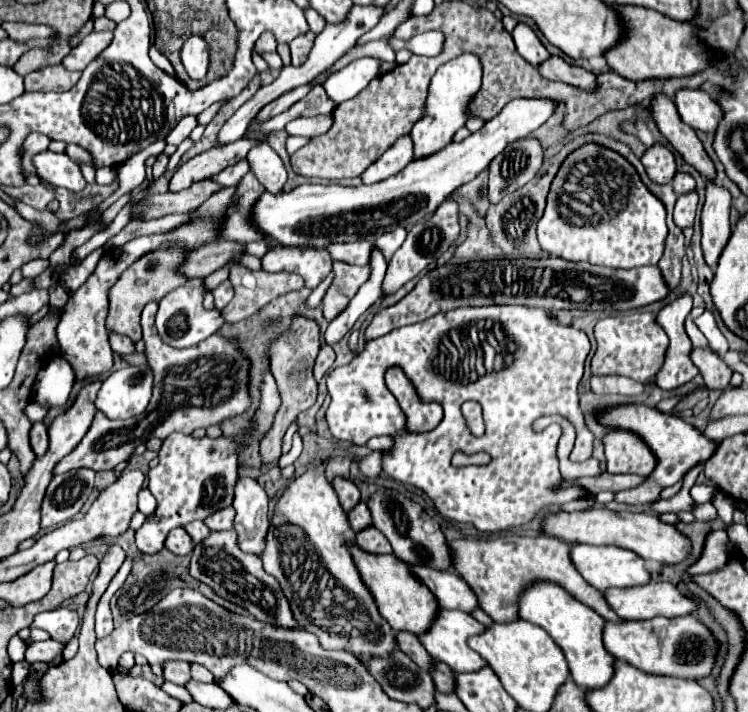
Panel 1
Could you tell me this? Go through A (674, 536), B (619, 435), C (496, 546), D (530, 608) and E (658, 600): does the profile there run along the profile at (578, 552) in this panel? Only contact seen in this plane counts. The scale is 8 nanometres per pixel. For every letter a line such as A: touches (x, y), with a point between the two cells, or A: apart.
A: touches (616, 546)
B: apart
C: touches (581, 574)
D: apart
E: touches (627, 587)

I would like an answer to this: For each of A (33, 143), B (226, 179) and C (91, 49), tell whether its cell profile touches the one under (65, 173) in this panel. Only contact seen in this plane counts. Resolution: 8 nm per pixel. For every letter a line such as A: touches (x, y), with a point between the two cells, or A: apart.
A: touches (32, 160)
B: apart
C: apart

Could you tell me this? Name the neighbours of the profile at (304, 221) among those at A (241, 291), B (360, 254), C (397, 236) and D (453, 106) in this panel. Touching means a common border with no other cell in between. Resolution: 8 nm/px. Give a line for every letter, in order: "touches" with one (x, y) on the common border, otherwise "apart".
A: apart
B: touches (350, 242)
C: touches (390, 230)
D: touches (433, 152)

